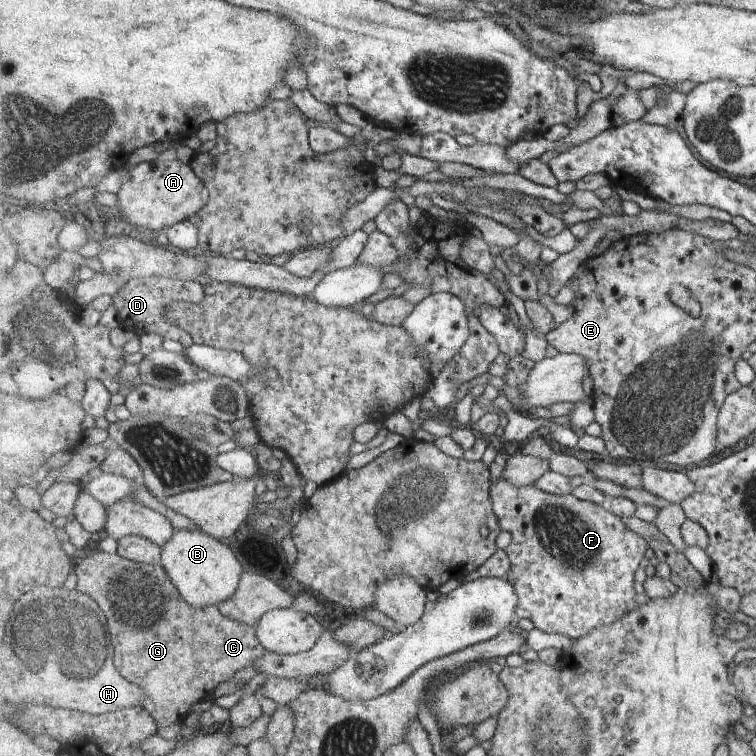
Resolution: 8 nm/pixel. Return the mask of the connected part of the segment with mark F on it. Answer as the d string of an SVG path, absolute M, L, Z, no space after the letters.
M503 472L501 473L501 477L491 485L491 496L500 527L512 536L512 543L505 549L512 562L508 579L513 583L519 595L516 614L521 619L532 620L537 629L541 629L546 633L562 634L574 641L575 639L580 639L583 635L587 635L589 631L597 627L615 623L617 619L620 619L623 615L627 615L629 611L639 606L637 604L637 568L641 568L641 560L643 560L643 556L645 556L645 552L647 552L647 548L650 546L645 537L630 529L625 520L620 516L617 516L613 512L608 512L603 506L594 502L581 500L573 493L565 496L548 493L541 490L536 483L518 487L509 479L505 479Z

